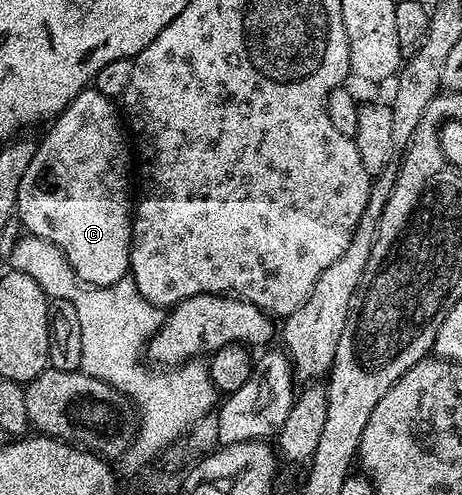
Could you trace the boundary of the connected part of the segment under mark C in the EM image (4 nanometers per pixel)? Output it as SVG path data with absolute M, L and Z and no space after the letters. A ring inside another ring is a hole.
M95 87L83 89L73 101L64 108L59 117L55 118L47 126L48 134L39 138L34 159L30 159L30 167L26 167L26 175L22 175L22 187L18 187L18 203L16 204L16 215L20 217L23 228L33 237L41 237L54 247L58 247L66 255L70 267L76 273L77 281L89 286L113 285L122 278L129 276L128 260L132 250L132 218L134 216L133 198L128 198L128 157L130 161L130 141L126 136L125 126L122 124L118 105L113 98L99 93Z

